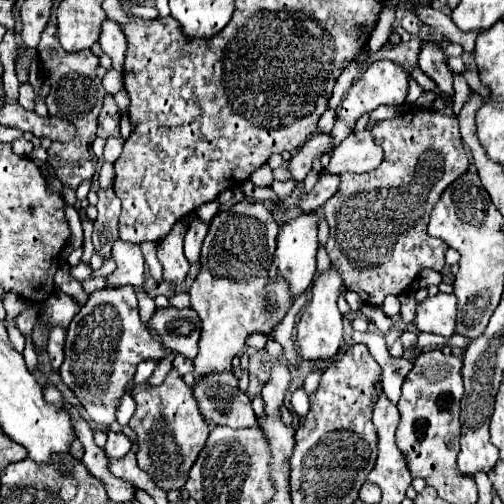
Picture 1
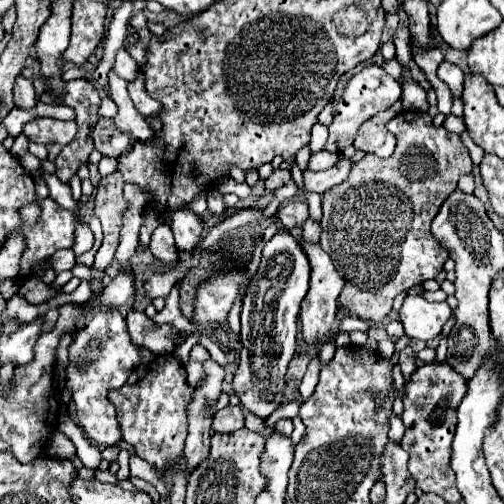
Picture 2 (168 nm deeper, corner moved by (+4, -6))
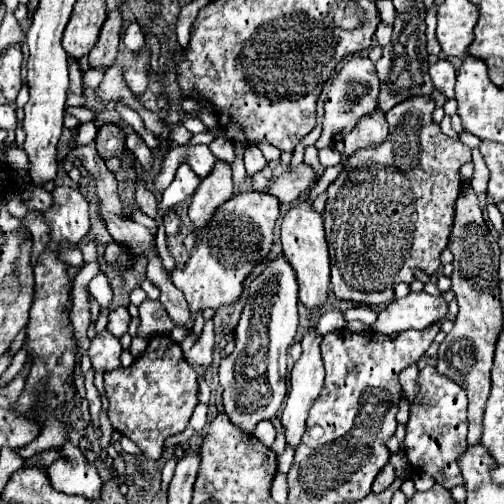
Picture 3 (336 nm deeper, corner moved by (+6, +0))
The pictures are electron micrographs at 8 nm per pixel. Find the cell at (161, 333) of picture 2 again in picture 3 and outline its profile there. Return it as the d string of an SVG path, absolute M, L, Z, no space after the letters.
M120 306L120 308L116 308L116 310L110 312L110 316L108 316L108 330L110 330L116 338L120 338L122 334L128 332L130 320L132 320L132 316L128 314L128 310L126 310L124 306Z

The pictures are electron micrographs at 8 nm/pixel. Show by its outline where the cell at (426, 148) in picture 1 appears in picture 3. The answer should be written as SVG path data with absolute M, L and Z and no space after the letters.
M416 96L404 100L386 112L390 124L390 138L376 148L356 150L338 178L328 186L324 208L324 230L332 264L332 290L336 298L378 306L394 298L394 286L400 282L412 284L414 270L420 268L432 276L440 268L440 252L448 244L454 218L454 202L460 194L458 170L470 162L470 148L460 140L442 134L432 120L434 100L430 96Z

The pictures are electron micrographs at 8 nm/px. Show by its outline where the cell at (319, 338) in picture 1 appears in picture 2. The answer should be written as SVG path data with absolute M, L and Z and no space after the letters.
M300 242L308 262L310 262L310 290L306 298L302 300L302 310L300 310L300 322L302 322L302 332L306 342L316 342L316 338L326 338L326 334L332 330L334 318L336 318L336 308L338 308L338 294L342 290L342 276L336 272L332 258L320 248L320 244L312 242Z

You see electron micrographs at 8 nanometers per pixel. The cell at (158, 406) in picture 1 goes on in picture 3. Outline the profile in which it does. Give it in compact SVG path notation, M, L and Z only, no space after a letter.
M158 336L148 342L148 348L136 358L130 368L118 368L104 374L104 390L108 396L108 418L120 434L128 436L146 458L158 460L164 450L164 440L182 432L194 406L198 404L196 372L184 360L182 348L168 336Z

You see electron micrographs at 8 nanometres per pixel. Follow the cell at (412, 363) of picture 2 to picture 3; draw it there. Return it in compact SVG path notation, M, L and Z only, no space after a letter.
M412 364L412 366L404 368L404 372L400 372L400 384L402 384L406 398L412 402L418 392L418 366L416 364Z

